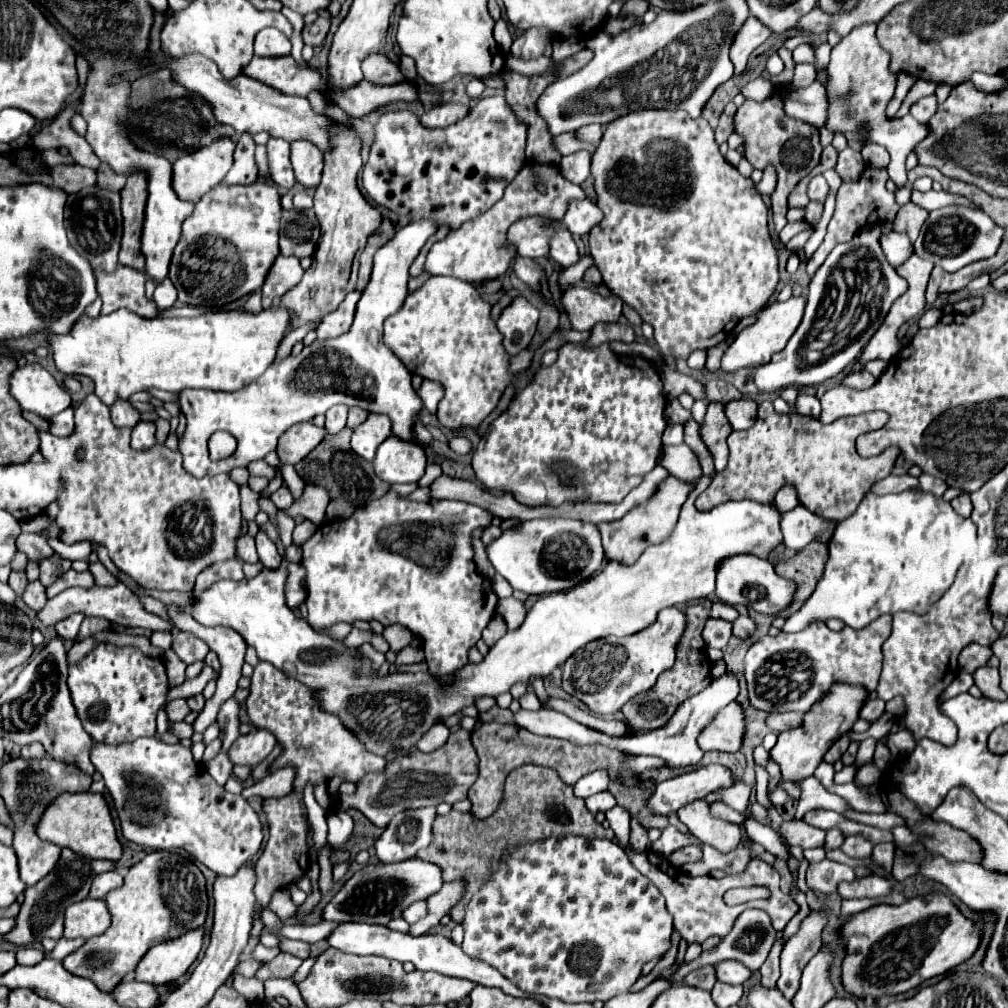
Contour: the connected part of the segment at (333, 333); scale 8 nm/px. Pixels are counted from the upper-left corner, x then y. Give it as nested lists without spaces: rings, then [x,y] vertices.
[[[354,290],[344,298],[344,302],[332,314],[324,316],[324,320],[316,328],[318,340],[328,340],[328,338],[336,338],[336,336],[344,334],[352,326],[358,300],[360,300],[360,292]]]

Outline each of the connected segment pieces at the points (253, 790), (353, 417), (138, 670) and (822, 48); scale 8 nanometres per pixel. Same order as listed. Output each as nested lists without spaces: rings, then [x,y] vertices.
[[[280,768],[280,770],[272,772],[270,776],[266,776],[262,782],[256,782],[254,786],[244,789],[242,795],[246,799],[251,796],[282,798],[292,790],[292,780],[294,780],[294,770],[292,768]]]
[[[352,406],[350,412],[348,412],[348,426],[350,426],[350,428],[356,428],[358,424],[362,424],[362,422],[366,420],[368,414],[370,414],[368,410],[364,410],[364,408],[360,408],[360,406]]]
[[[102,642],[86,658],[70,666],[68,688],[76,712],[92,740],[124,744],[156,734],[156,714],[166,702],[168,678],[162,660],[148,658],[134,646],[120,648]]]
[[[825,42],[817,47],[815,50],[816,62],[814,62],[814,64],[816,64],[816,72],[819,72],[828,66],[831,50],[832,47],[828,44],[828,42]]]

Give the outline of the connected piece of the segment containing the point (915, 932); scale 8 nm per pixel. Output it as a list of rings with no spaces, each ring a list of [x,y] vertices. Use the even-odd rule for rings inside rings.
[[[928,894],[928,896],[910,898],[908,902],[904,902],[904,904],[900,904],[900,906],[892,906],[892,904],[876,904],[876,906],[870,906],[870,908],[866,908],[866,910],[854,914],[846,924],[842,924],[840,930],[838,930],[838,934],[842,936],[844,946],[846,946],[846,948],[844,948],[844,950],[846,950],[846,956],[844,956],[844,960],[842,960],[842,976],[840,976],[840,978],[842,978],[842,986],[846,988],[848,994],[852,994],[852,996],[856,996],[856,998],[866,998],[868,994],[870,994],[872,998],[880,998],[880,996],[896,996],[896,994],[908,992],[908,990],[920,986],[924,980],[928,980],[928,978],[932,978],[932,976],[938,976],[938,974],[944,974],[944,972],[948,972],[950,968],[966,962],[966,960],[974,954],[974,950],[978,948],[978,944],[980,944],[982,924],[980,924],[980,922],[972,922],[972,920],[968,920],[966,916],[962,916],[960,910],[952,904],[952,900],[946,898],[944,894]]]

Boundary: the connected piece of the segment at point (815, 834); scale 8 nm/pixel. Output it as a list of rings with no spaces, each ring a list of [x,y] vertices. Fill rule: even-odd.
[[[804,820],[784,822],[782,824],[782,834],[786,836],[786,842],[790,846],[802,846],[804,850],[824,846],[824,838],[826,838],[824,830],[818,830],[810,824],[806,824]]]

